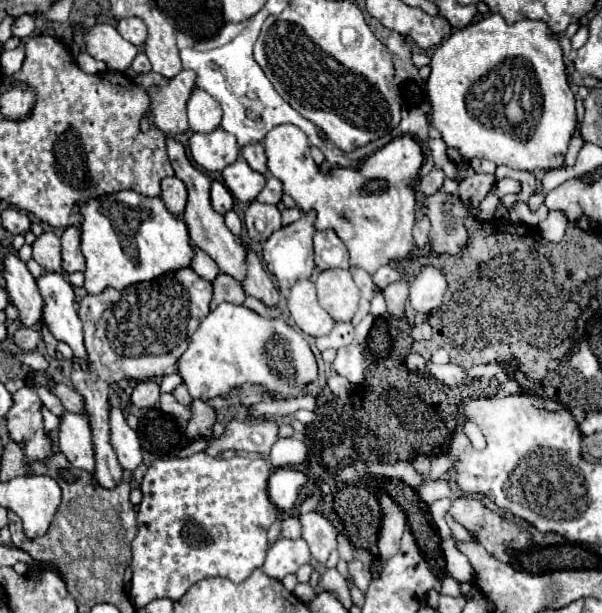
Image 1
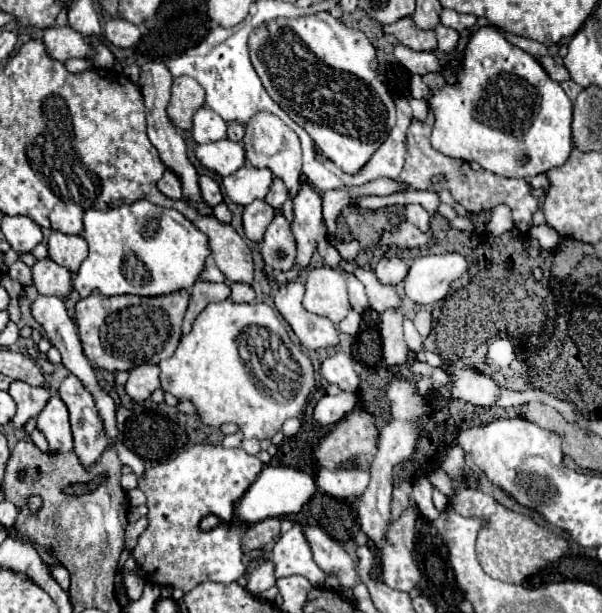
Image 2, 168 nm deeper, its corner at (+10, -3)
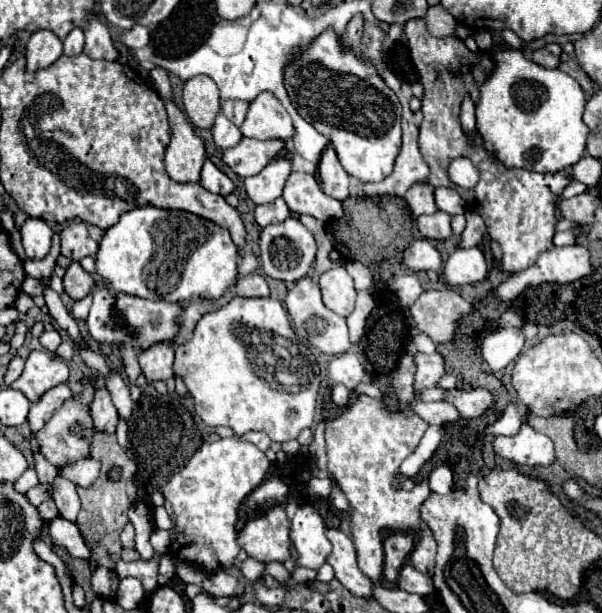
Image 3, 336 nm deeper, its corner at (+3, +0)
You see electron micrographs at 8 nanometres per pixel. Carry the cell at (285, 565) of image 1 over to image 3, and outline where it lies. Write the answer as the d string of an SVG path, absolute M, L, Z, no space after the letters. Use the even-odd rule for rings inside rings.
M303 504L291 520L291 540L299 552L297 566L321 568L327 562L331 542L325 538L325 522L315 506Z

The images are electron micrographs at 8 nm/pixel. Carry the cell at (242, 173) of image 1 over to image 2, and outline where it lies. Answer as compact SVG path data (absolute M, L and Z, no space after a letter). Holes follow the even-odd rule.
M240 167L236 173L222 179L226 195L236 205L248 205L254 199L264 199L270 185L272 185L270 169L256 169L256 167Z

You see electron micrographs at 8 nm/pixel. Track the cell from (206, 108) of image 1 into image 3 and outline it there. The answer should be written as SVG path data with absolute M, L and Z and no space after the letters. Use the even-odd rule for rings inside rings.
M219 114L219 116L215 118L215 124L213 124L211 132L213 132L215 144L217 144L221 150L229 150L229 148L237 146L237 142L241 142L241 138L243 138L243 134L239 132L239 128L237 128L233 122L229 122L223 114Z

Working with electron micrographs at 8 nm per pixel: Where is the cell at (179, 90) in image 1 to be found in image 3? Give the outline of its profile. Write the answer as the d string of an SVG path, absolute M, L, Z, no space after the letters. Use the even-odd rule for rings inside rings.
M195 76L185 82L183 106L197 128L211 128L221 110L219 88L209 76Z

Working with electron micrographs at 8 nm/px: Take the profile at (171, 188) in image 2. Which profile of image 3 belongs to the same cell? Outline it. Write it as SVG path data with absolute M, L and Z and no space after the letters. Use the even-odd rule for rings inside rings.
M164 101L167 106L167 114L169 114L169 144L165 148L165 168L167 174L175 180L175 182L199 182L199 172L201 166L205 162L205 142L201 136L195 134L193 126L187 122L185 114L171 102Z

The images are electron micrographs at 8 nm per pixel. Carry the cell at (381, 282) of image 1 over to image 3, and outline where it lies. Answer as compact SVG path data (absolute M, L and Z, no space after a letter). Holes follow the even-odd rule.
M427 238L415 240L403 254L403 262L409 270L441 270L441 252Z

